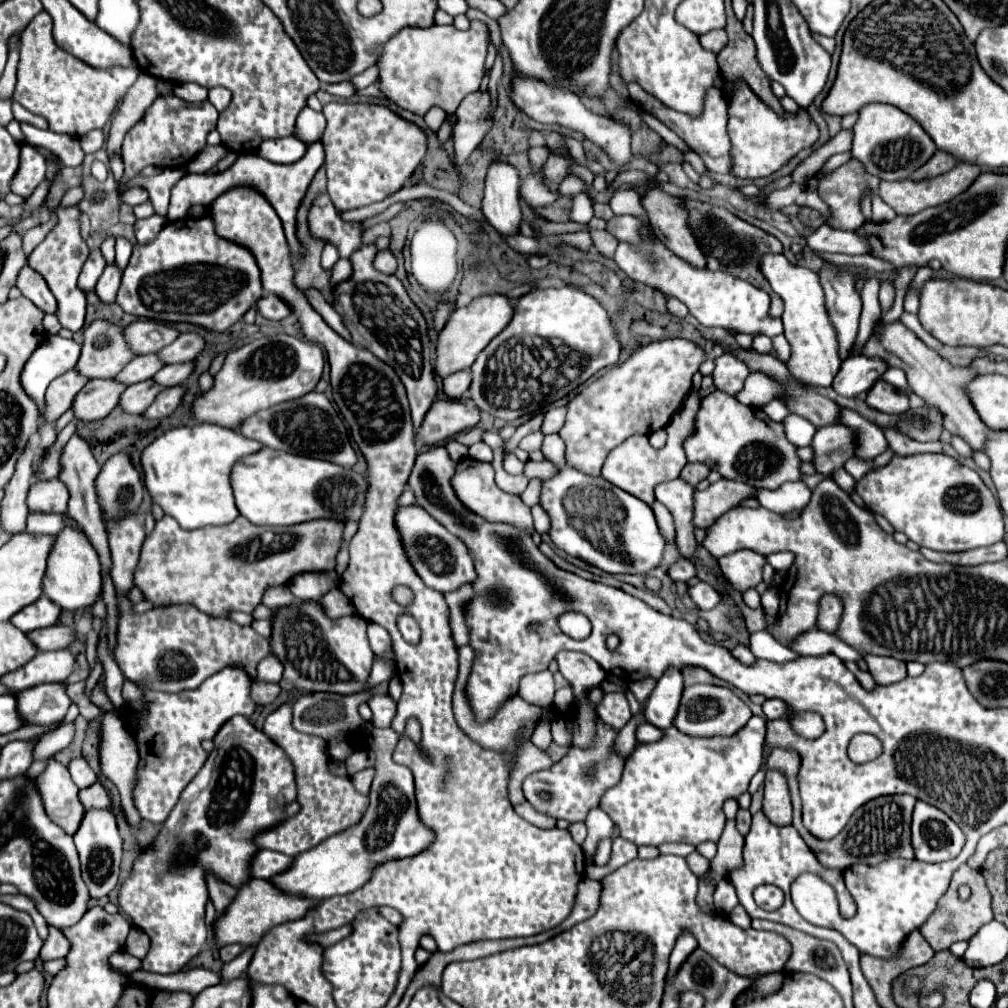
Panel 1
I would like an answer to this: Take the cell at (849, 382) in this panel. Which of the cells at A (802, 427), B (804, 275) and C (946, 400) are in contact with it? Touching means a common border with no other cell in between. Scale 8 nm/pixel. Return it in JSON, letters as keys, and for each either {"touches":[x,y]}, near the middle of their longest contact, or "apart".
{"A":"apart","B":{"touches":[837,372]},"C":{"touches":[876,358]}}

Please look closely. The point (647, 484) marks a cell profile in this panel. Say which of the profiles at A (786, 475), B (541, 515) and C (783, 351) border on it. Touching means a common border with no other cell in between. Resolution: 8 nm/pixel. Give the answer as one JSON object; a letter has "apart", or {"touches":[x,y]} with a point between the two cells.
{"A":{"touches":[691,434]},"B":"apart","C":"apart"}

